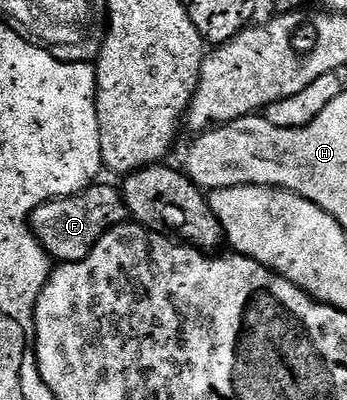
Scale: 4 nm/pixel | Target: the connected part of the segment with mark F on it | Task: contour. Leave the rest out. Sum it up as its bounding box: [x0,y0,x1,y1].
[30,183,127,262]

